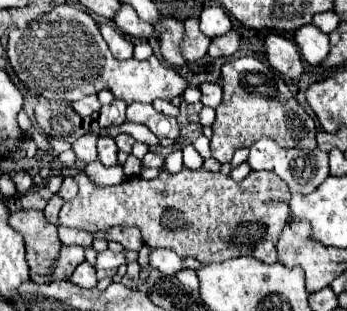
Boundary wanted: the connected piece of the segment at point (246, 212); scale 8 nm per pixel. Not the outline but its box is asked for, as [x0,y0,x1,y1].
[59,169,289,263]

